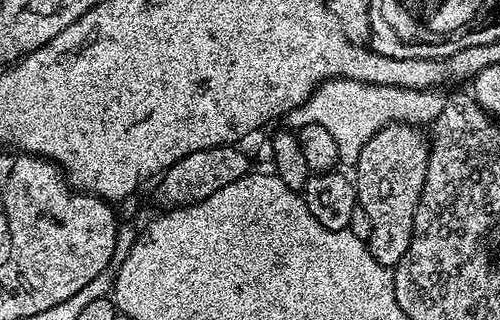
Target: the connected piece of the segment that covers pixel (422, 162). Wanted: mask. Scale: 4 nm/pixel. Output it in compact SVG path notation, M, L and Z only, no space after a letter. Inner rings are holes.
M388 125L371 135L367 147L359 151L355 166L357 204L367 211L367 219L371 219L367 244L371 255L381 265L397 266L399 259L407 255L407 247L411 247L413 220L429 166L430 138L421 132L416 125Z

